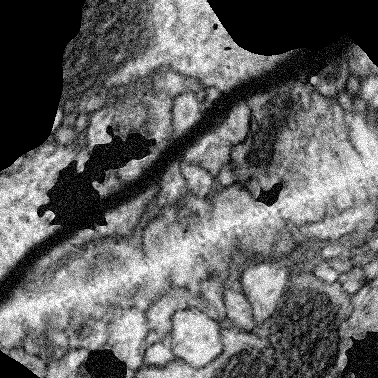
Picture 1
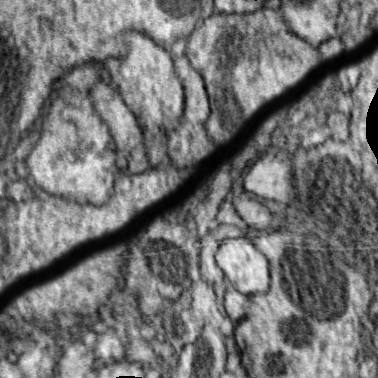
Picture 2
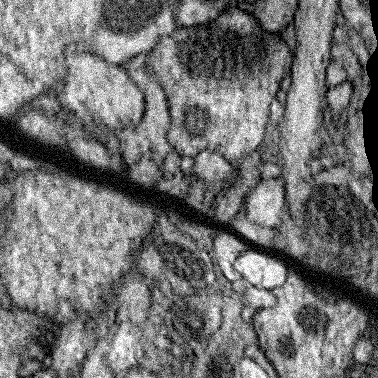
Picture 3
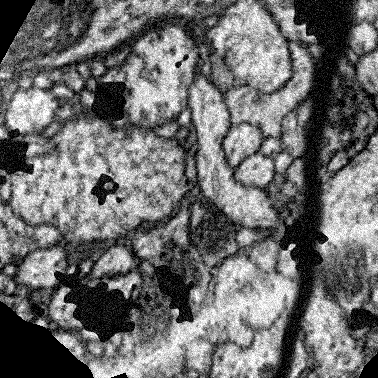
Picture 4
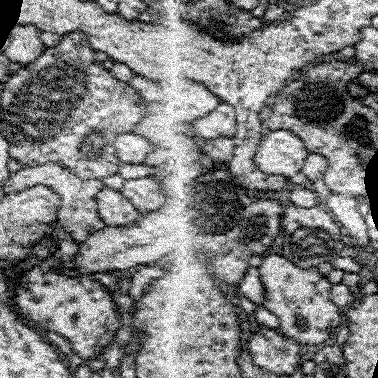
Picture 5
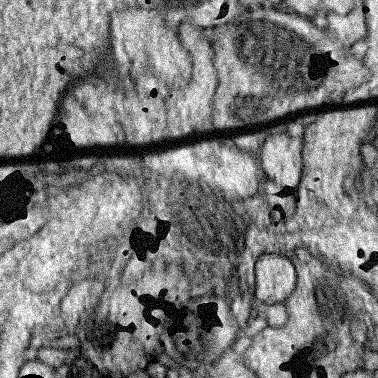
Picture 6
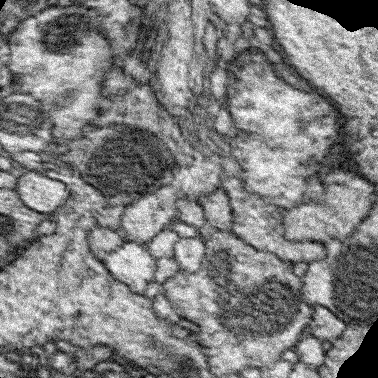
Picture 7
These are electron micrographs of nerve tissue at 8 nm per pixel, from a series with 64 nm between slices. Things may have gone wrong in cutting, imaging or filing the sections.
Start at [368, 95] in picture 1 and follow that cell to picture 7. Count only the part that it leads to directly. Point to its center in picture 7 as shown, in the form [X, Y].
[309, 350]

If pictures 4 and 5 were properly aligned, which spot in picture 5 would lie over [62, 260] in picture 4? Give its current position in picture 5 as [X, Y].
[271, 343]

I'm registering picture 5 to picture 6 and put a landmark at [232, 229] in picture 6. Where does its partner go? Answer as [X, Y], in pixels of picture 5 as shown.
[224, 184]

